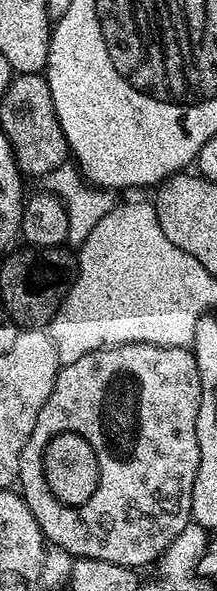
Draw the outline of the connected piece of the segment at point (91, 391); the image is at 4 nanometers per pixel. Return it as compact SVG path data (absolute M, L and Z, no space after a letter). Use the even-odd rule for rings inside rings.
M126 343L116 347L103 347L99 351L89 353L77 361L60 366L59 376L54 381L52 393L49 393L49 401L39 414L39 425L37 437L32 438L29 449L21 453L19 462L18 482L21 486L22 494L25 496L29 509L33 517L37 517L37 525L43 531L43 538L48 544L60 547L63 551L68 551L75 559L96 559L97 561L113 561L113 565L125 565L142 569L146 563L154 564L156 560L166 551L168 545L185 529L187 524L192 522L191 502L193 501L193 481L197 477L197 465L199 464L199 446L197 445L197 409L201 401L201 381L197 373L197 361L194 350L186 347L162 347L161 345L149 345L148 343ZM51 431L83 431L91 443L95 443L95 451L99 451L99 463L103 463L103 483L99 483L99 495L83 507L83 511L67 511L67 507L59 507L51 495L47 495L44 488L42 476L39 476L34 469L31 469L31 460L34 453L44 449L47 443L47 435Z

